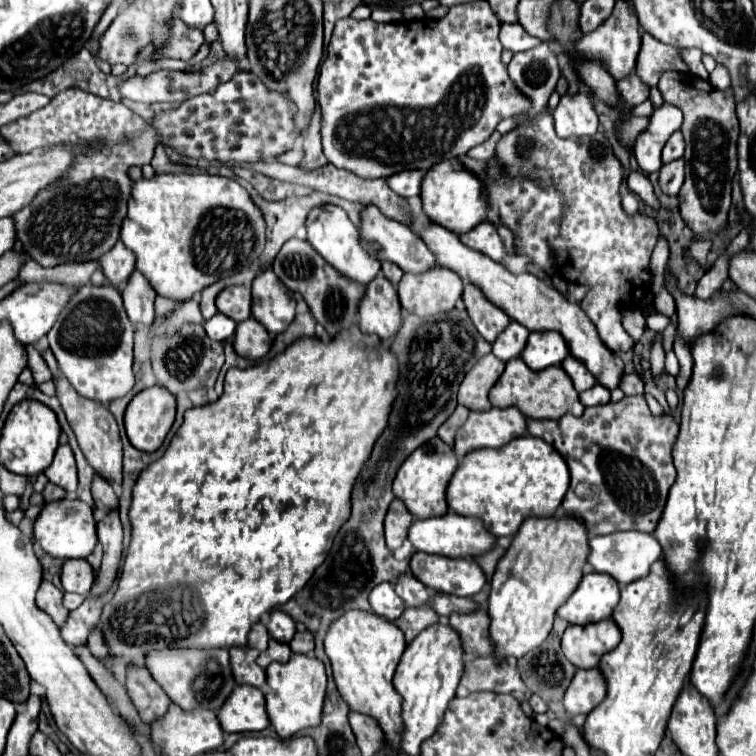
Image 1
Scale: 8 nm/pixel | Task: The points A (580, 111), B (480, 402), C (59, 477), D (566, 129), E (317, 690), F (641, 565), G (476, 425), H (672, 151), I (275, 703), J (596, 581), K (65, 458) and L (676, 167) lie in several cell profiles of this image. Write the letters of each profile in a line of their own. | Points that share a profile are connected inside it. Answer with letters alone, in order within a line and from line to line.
A D
B
C K
E I
F
G
H
J
L

